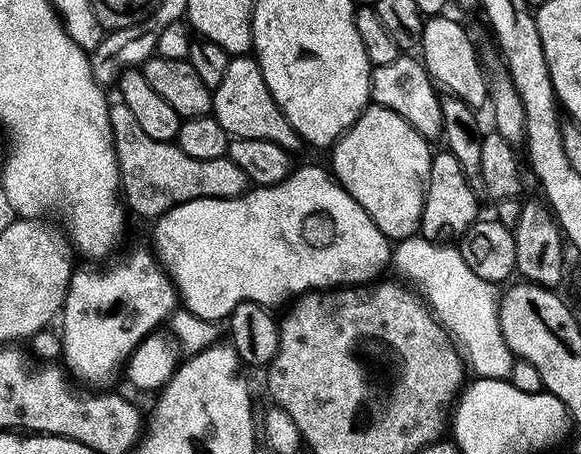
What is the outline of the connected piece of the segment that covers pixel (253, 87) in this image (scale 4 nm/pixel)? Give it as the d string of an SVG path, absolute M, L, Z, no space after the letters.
M250 55L231 57L229 70L225 70L225 78L221 78L221 86L213 89L213 115L221 126L225 126L228 137L265 138L265 142L277 142L277 146L292 154L301 148L299 136L293 126L289 126L285 114L281 114L273 94L269 94L269 86L265 86L259 61Z

